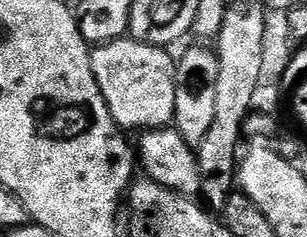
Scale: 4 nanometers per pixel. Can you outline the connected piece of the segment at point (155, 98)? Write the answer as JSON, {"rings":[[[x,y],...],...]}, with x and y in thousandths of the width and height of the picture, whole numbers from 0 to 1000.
{"rings":[[[397,160],[300,207],[296,270],[322,380],[397,544],[495,549],[544,540],[564,519],[577,380],[580,257],[560,215],[459,169]]]}

